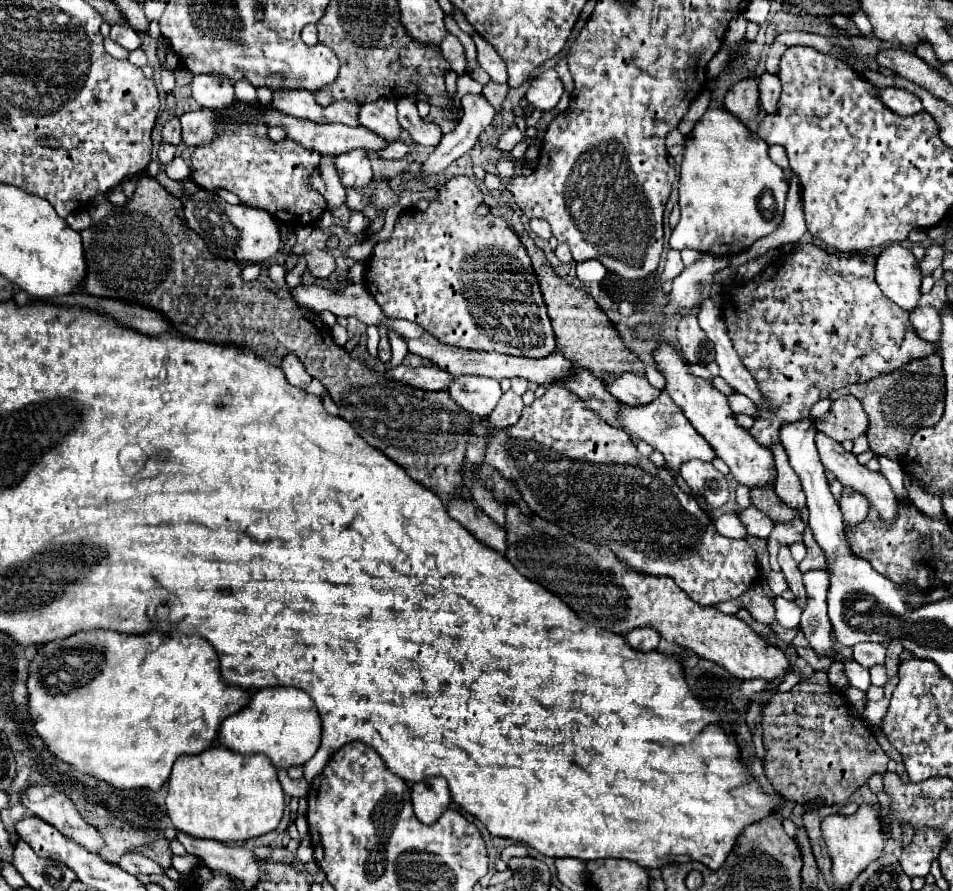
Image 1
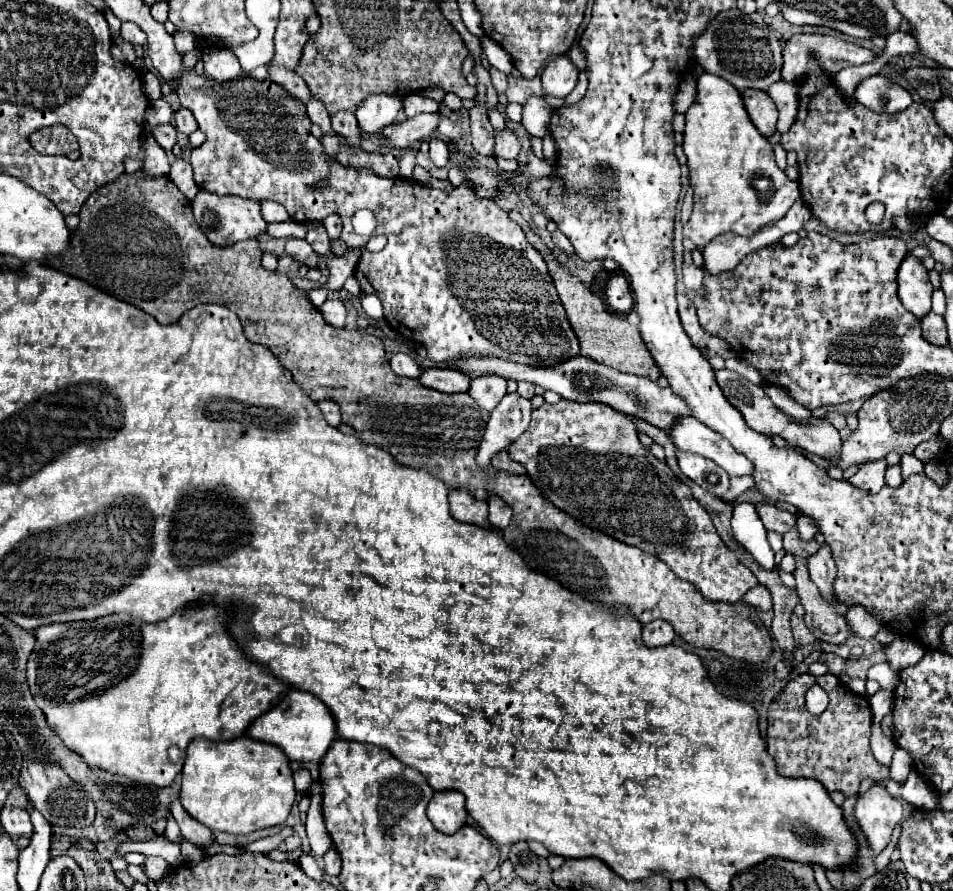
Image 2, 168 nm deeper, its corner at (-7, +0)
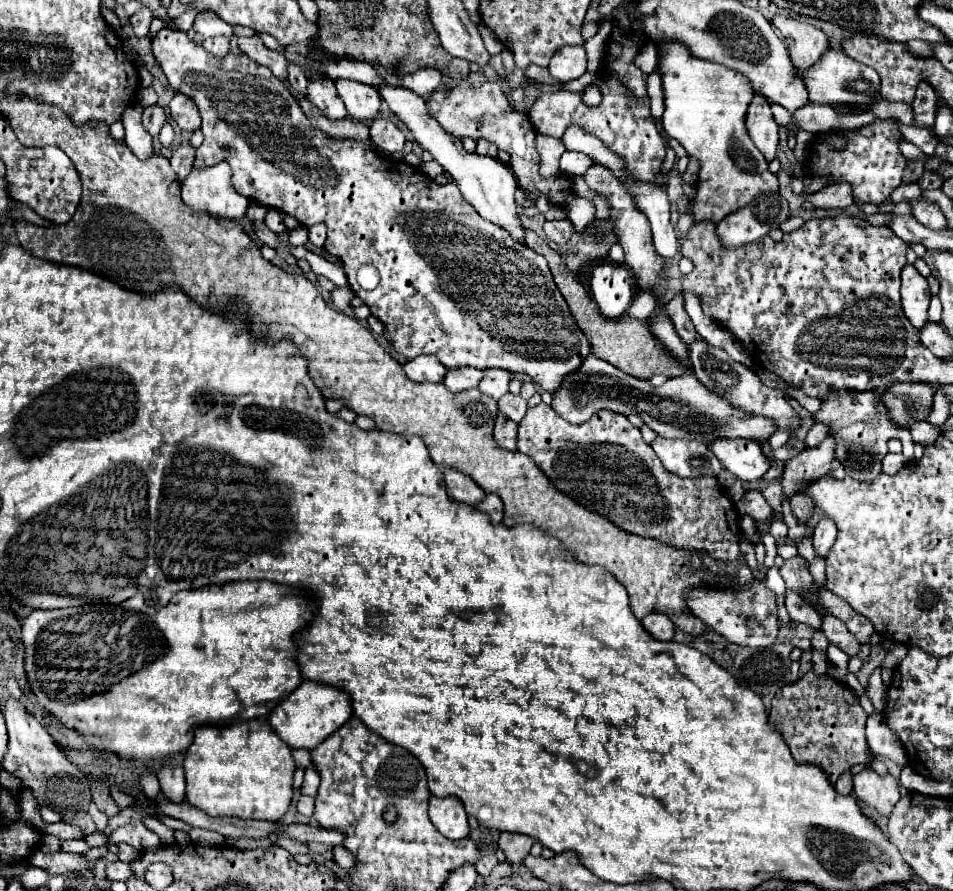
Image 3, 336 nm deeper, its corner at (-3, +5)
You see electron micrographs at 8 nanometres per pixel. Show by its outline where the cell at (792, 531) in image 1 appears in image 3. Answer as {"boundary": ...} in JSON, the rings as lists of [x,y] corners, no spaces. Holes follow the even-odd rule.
{"boundary":[[[746,491],[736,507],[740,513],[748,513],[760,525],[760,529],[764,529],[764,523],[772,517],[772,509],[760,491]]]}

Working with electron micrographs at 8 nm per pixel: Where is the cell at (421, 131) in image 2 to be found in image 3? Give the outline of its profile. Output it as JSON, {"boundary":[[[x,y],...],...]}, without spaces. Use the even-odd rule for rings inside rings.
{"boundary":[[[484,83],[480,87],[452,87],[452,89],[438,89],[426,99],[426,111],[432,115],[448,133],[454,137],[472,137],[472,139],[488,139],[498,149],[510,153],[512,157],[512,173],[516,175],[522,189],[534,193],[544,193],[552,203],[562,205],[566,199],[566,191],[574,189],[574,183],[564,177],[562,173],[552,179],[540,179],[538,175],[538,163],[540,157],[534,149],[534,135],[536,129],[532,129],[532,123],[526,119],[524,113],[514,111],[508,97],[500,89],[498,83]]]}

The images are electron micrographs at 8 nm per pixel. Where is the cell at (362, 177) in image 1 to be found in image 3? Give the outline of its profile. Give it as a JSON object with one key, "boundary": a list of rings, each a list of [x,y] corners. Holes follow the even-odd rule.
{"boundary":[[[316,77],[316,81],[310,79],[308,83],[308,99],[330,119],[340,121],[346,117],[344,103],[340,101],[334,81],[328,77]]]}

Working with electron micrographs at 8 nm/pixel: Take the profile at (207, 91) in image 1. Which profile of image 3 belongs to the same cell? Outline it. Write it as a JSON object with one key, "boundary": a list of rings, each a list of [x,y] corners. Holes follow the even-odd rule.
{"boundary":[[[214,37],[214,39],[206,39],[204,43],[204,49],[208,51],[208,53],[212,53],[212,55],[216,55],[216,57],[226,57],[228,55],[228,39],[224,39],[224,37]]]}

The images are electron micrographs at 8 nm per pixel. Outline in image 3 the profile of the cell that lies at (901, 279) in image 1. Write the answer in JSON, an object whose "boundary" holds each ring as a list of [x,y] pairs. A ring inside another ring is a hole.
{"boundary":[[[910,263],[902,269],[900,293],[902,293],[904,315],[916,329],[920,329],[924,325],[924,321],[928,321],[926,311],[928,311],[928,303],[930,303],[930,289],[928,289],[928,281]]]}

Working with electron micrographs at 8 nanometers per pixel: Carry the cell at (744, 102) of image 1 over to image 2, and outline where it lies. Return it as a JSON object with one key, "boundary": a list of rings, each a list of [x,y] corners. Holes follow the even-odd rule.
{"boundary":[[[744,90],[742,96],[750,120],[754,122],[754,126],[762,136],[770,138],[776,132],[776,120],[778,120],[778,110],[772,98],[762,90]]]}

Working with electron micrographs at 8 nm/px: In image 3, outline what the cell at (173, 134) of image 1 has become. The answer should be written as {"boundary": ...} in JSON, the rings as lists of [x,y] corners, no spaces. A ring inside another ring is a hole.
{"boundary":[[[176,93],[170,101],[170,119],[182,131],[196,131],[200,127],[200,113],[196,111],[196,105],[182,93]]]}

